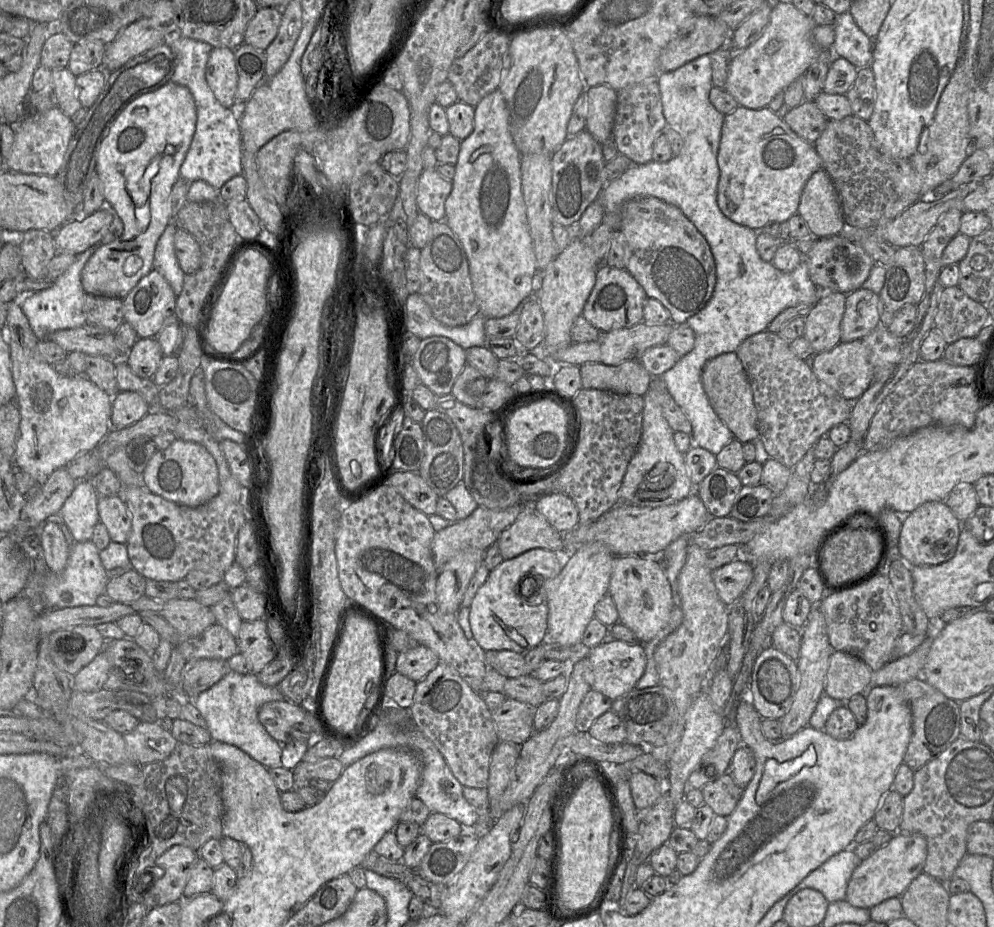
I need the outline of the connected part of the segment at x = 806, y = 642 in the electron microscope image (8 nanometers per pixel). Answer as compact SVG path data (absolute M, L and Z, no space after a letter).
M812 605L810 616L801 629L801 636L800 654L796 661L799 671L799 687L790 710L780 719L783 738L790 738L801 729L809 726L810 718L821 695L825 692L826 674L833 649L829 643L825 618L819 610L819 605Z

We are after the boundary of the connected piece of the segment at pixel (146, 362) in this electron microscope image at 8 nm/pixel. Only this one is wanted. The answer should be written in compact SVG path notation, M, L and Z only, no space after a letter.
M150 337L138 338L131 350L120 360L125 360L137 376L153 379L163 357L158 340Z

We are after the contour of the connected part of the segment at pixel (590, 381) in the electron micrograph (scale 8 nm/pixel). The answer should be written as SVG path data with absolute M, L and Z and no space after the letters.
M628 360L619 365L586 362L580 365L580 371L584 389L600 389L642 397L647 393L653 377L639 360Z

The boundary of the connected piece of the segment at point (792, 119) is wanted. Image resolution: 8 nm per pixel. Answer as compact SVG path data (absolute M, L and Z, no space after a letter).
M805 100L790 109L783 120L797 136L813 145L829 121L814 102Z

